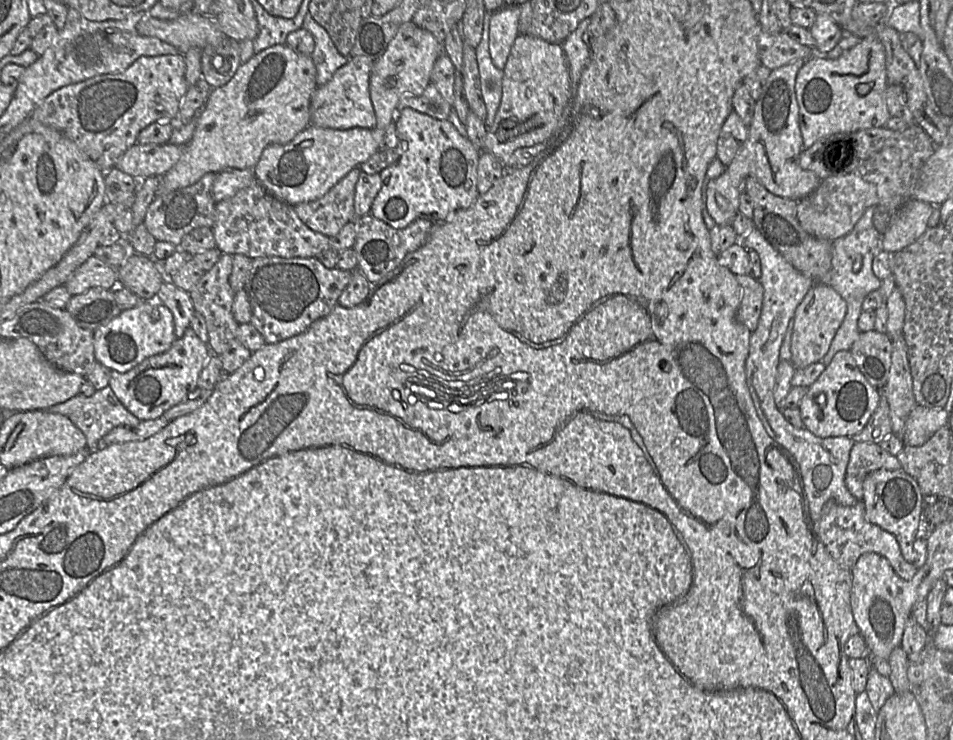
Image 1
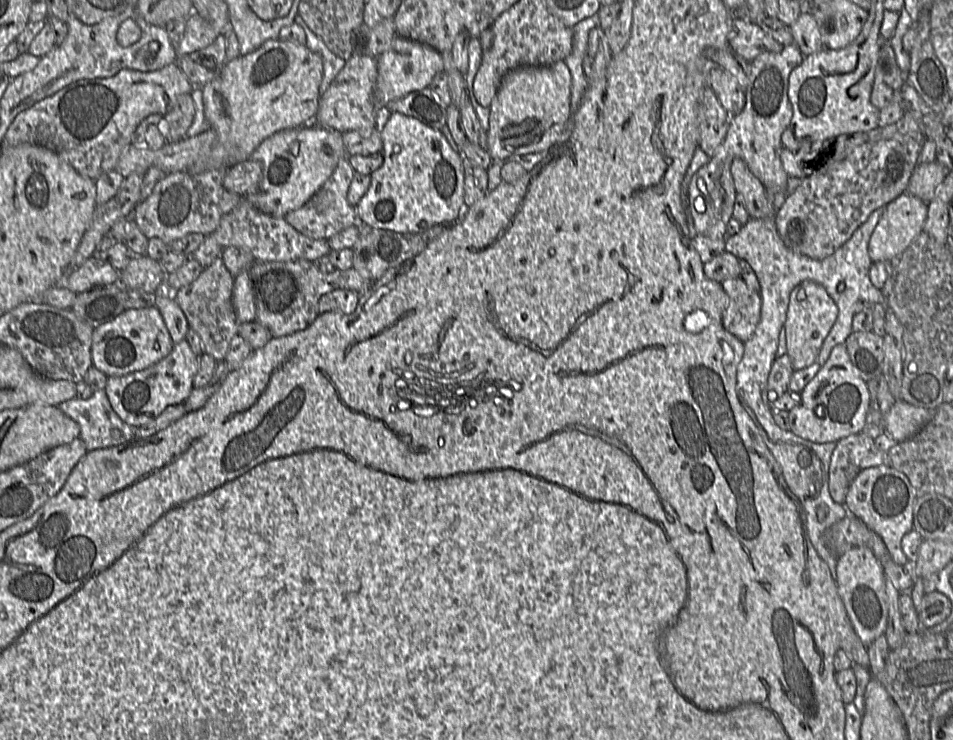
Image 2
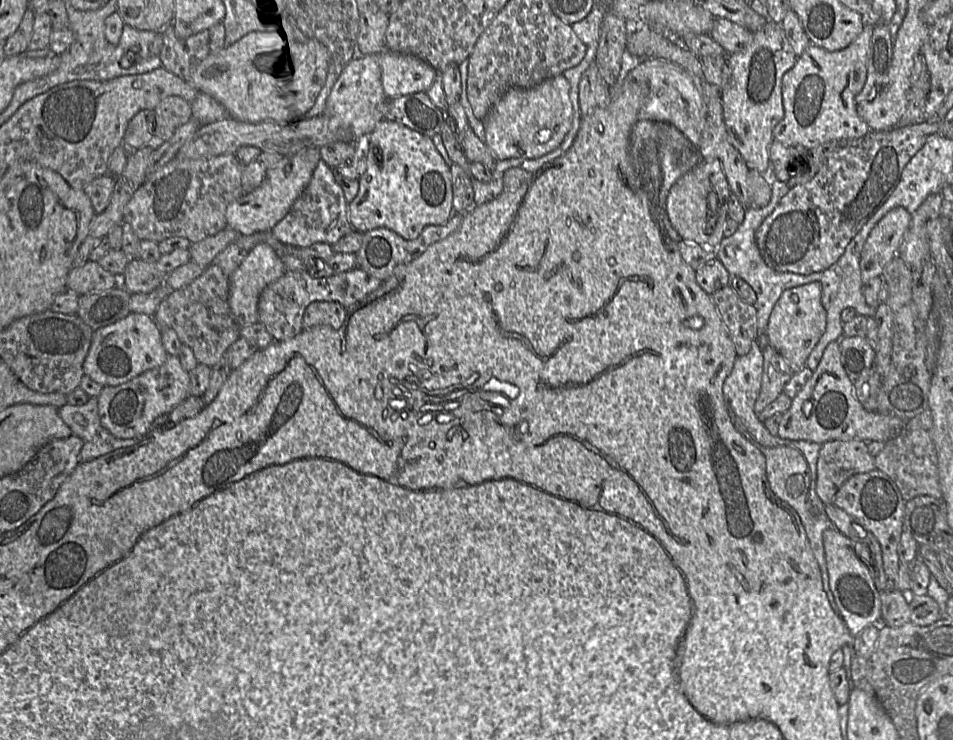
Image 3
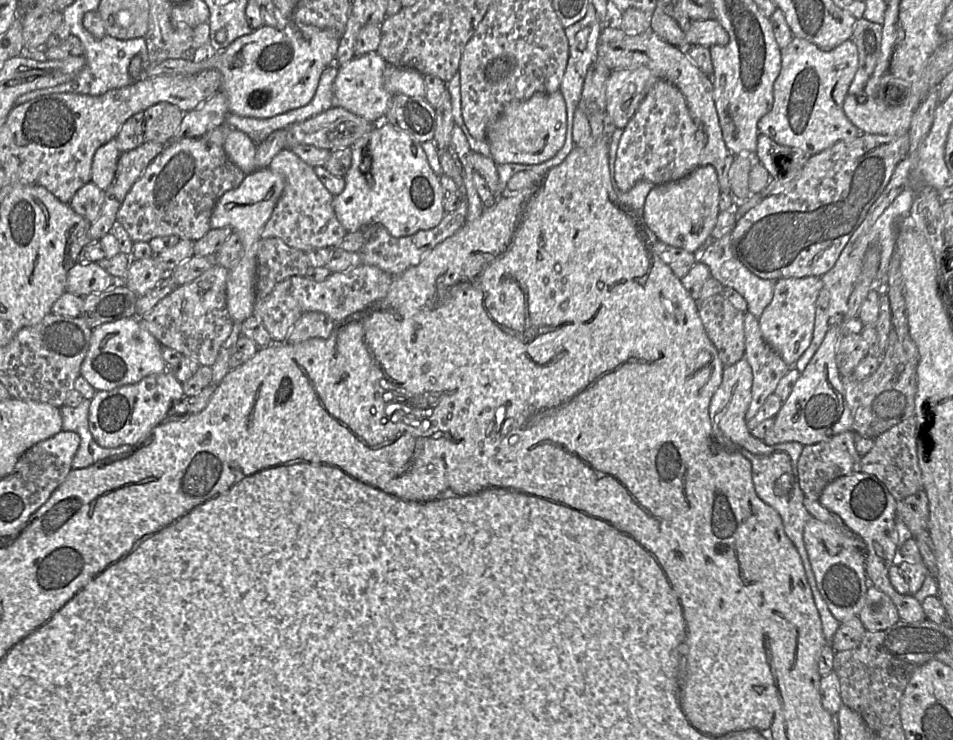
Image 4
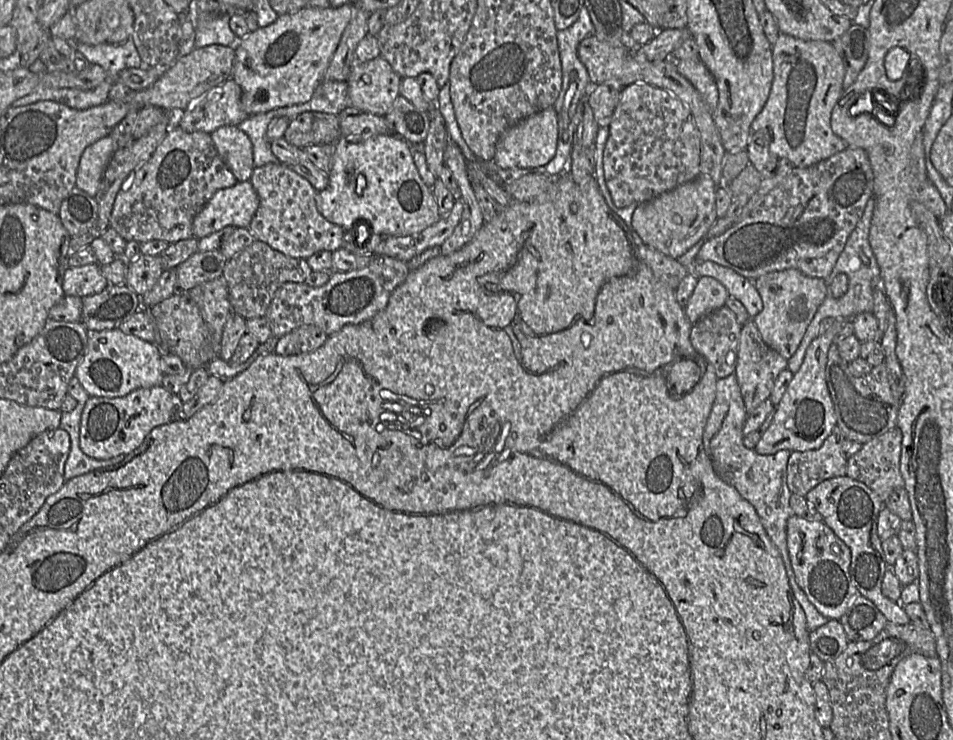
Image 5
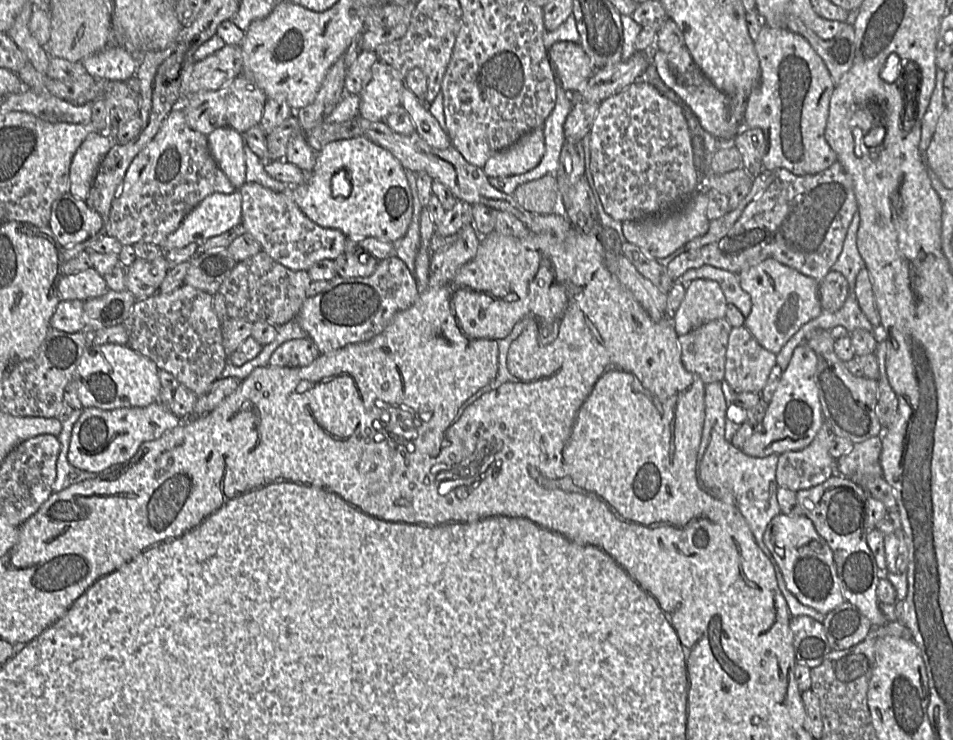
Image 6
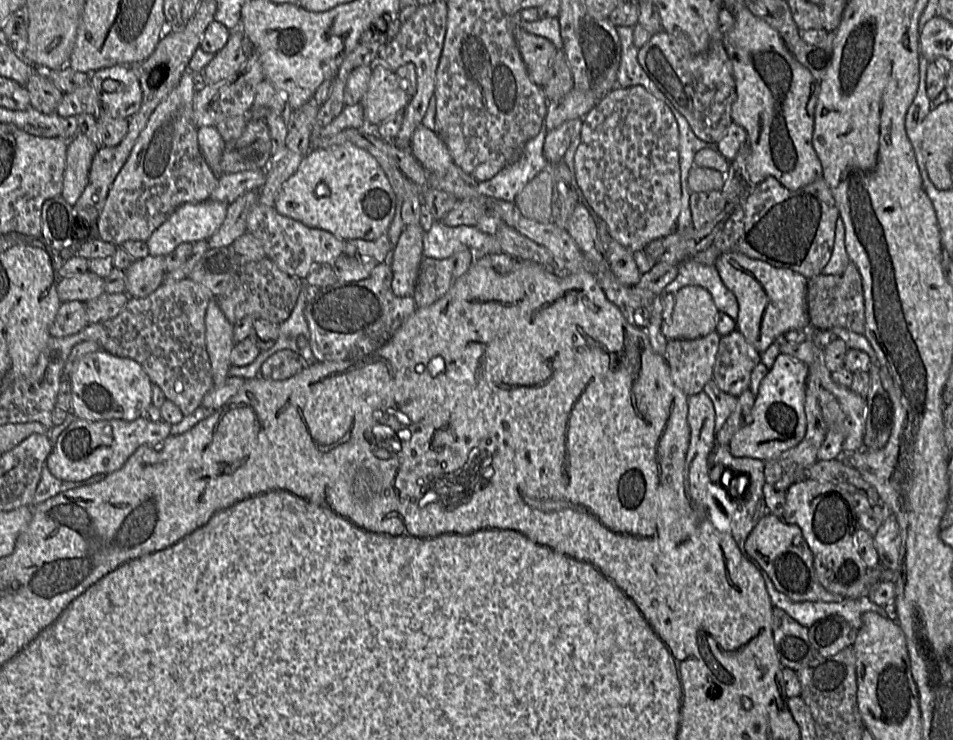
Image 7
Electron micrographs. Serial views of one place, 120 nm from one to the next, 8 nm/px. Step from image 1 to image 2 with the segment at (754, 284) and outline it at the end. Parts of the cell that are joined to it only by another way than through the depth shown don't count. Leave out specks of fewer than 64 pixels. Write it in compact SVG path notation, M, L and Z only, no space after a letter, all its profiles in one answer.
M740 277L723 281L722 287L728 296L722 325L727 332L745 343L760 320L760 294L750 290Z

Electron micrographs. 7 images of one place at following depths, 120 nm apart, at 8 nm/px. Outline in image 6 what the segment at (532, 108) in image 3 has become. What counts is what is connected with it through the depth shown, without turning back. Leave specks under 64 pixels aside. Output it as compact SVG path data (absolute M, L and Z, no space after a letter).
M537 128L508 149L491 156L482 167L488 178L523 174L535 168L545 153L542 128Z

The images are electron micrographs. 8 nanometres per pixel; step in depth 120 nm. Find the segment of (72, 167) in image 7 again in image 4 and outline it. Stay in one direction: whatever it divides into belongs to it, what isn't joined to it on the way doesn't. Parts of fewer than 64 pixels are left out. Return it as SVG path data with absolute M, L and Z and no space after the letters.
M112 139L99 147L93 157L91 182L105 191L112 183L121 155L116 139Z

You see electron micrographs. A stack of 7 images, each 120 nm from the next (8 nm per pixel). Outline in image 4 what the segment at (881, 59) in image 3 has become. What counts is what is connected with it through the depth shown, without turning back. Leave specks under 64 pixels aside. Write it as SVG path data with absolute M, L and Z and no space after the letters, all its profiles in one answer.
M864 18L856 19L850 40L856 45L859 56L859 66L848 90L849 95L855 95L857 103L864 103L866 97L859 96L865 83L872 75L880 53L882 25L870 22Z

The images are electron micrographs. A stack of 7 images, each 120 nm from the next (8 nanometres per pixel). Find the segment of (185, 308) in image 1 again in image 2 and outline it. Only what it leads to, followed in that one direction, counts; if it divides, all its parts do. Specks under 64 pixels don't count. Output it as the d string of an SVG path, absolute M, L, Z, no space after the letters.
M166 288L156 294L156 307L159 309L174 344L186 339L190 329L187 318L174 296L171 296Z

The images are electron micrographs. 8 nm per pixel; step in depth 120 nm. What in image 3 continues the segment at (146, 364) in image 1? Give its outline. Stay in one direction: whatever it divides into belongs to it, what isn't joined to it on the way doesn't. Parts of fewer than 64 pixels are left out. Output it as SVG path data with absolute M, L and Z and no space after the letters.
M168 356L160 367L154 368L118 386L104 386L98 396L101 424L113 436L121 439L142 439L151 431L151 425L161 415L171 411L190 396L190 374L181 365L178 356Z

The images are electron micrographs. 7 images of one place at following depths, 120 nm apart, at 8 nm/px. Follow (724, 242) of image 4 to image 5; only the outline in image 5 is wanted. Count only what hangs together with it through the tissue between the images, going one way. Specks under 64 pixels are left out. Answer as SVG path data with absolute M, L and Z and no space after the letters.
M695 260L688 266L688 273L697 278L709 276L718 280L726 288L728 295L744 305L751 319L763 308L762 299L754 281L739 275L730 268L711 261Z

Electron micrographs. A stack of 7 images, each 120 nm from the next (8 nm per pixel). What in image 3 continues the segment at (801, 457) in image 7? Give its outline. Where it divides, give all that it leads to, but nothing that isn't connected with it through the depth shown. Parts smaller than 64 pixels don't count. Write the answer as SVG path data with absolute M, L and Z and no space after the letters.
M833 440L821 445L815 490L825 504L833 504L840 487L853 475L876 469L875 459L862 440Z

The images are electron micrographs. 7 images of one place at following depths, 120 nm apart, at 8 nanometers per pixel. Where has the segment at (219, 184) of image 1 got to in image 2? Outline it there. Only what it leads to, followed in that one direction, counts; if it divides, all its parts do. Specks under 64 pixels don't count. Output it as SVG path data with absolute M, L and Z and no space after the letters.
M249 159L227 169L223 186L228 191L245 197L257 186L261 177L261 163Z

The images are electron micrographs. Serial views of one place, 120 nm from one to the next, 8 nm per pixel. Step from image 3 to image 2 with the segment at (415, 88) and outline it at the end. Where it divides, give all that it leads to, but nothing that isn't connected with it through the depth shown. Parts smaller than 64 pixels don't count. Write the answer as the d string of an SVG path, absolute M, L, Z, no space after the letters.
M395 35L389 48L377 58L377 78L373 89L373 104L377 111L377 129L380 131L390 112L386 109L389 102L405 97L408 93L429 87L434 76L444 70L442 54L433 47L418 41Z

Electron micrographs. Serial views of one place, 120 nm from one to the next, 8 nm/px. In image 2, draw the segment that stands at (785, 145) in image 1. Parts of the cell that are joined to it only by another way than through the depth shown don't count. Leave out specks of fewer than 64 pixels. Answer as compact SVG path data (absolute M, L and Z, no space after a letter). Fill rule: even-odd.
M793 44L784 46L779 53L763 53L750 63L749 84L745 89L746 103L737 115L731 115L725 139L719 145L709 162L696 171L696 181L690 181L685 193L687 211L695 235L711 239L724 239L727 223L733 215L736 189L730 167L734 158L742 159L749 170L759 179L766 189L787 195L787 180L780 159L783 148L781 135L788 127L793 109L788 98L789 75L798 67L804 55ZM697 198L703 198L699 206Z

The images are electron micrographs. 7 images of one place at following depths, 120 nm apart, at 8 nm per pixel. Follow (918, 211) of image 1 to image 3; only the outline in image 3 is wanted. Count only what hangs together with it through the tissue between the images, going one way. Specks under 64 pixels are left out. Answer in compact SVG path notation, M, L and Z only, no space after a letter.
M904 207L890 210L870 232L861 252L861 280L866 285L871 279L882 276L884 268L898 255L904 235L910 226L912 214Z

